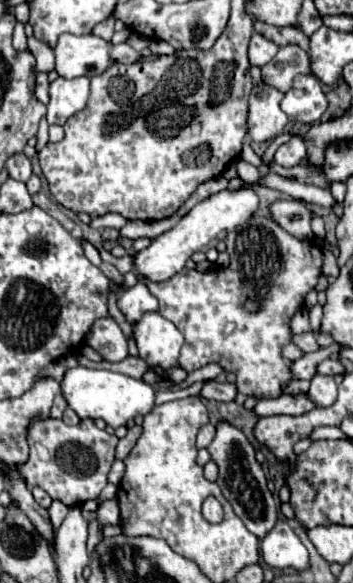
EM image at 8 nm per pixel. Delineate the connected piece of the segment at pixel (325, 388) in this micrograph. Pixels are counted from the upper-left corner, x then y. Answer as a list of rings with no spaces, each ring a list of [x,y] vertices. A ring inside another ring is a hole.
[[[315,374],[311,378],[311,388],[307,392],[307,398],[319,406],[319,408],[327,408],[337,400],[337,384],[331,376],[323,376],[323,374]]]

